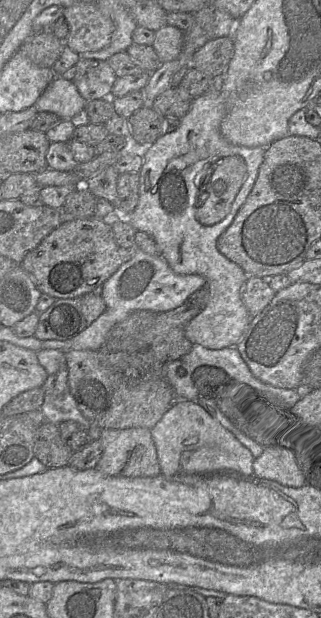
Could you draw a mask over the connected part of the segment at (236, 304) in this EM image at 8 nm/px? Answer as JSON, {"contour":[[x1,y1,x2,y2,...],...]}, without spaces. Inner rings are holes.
{"contour":[[215,80,205,94,193,100,190,110,175,131,164,132,144,149,144,161,139,171,139,200,128,217,128,222,137,231,144,231,153,237,160,248,160,257,175,273,197,274,206,279,210,289,209,301,205,308,188,322,186,337,193,344,210,349,236,346,250,323,250,315,242,301,242,288,249,275,219,252,217,240,232,223,251,192,267,148,230,143,221,133,221,123,226,113,227,99,221,91,220,80],[231,156,244,159,247,166,245,181,226,217,214,225,202,225,197,220,196,210,204,202,201,200,206,191,203,178,213,163]]}

